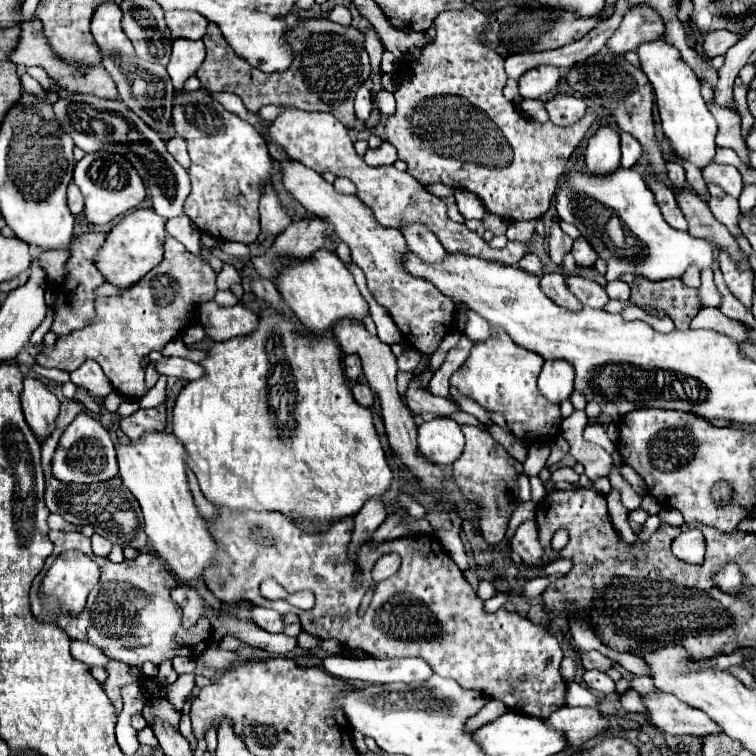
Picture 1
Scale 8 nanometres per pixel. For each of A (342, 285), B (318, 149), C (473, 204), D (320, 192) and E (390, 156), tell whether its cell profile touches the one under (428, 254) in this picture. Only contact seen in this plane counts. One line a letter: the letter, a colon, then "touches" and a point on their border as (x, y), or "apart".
A: apart
B: touches (430, 231)
C: apart
D: touches (405, 241)
E: apart

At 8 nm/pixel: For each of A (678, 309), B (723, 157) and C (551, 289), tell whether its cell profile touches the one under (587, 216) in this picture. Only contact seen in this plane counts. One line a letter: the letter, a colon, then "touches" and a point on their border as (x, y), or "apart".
A: touches (653, 280)
B: apart
C: apart

